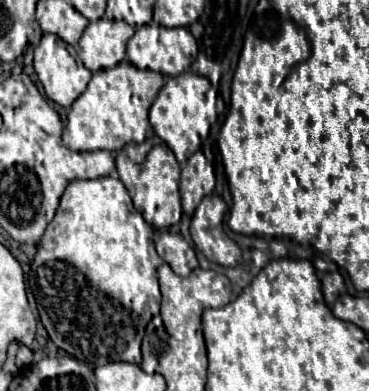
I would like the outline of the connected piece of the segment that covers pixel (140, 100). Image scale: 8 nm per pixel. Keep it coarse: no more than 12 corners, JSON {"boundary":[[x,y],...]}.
{"boundary":[[129,61],[93,73],[63,143],[119,151],[143,141],[165,79]]}

